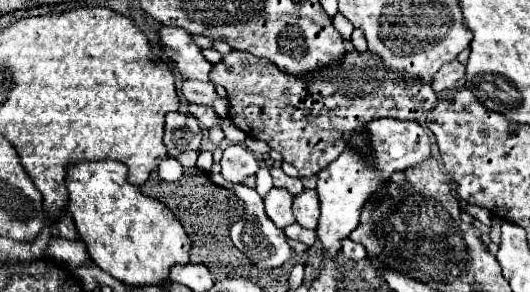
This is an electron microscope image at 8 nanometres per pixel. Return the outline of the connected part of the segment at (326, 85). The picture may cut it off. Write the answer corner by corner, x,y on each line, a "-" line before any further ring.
358,49
346,51
340,61
324,65
308,75
290,75
280,71
272,61
254,57
246,51
230,51
216,63
210,71
210,81
214,85
222,85
228,93
230,103
230,121
244,131
248,137
266,141
274,151
282,155
284,161
294,165
302,177
310,177
320,173
330,161
334,161
342,149
346,147
354,129
378,117
394,117
394,119
420,119
424,113
434,109
438,97
430,83
420,81
416,77
404,77
386,69
380,57
372,51
360,53

